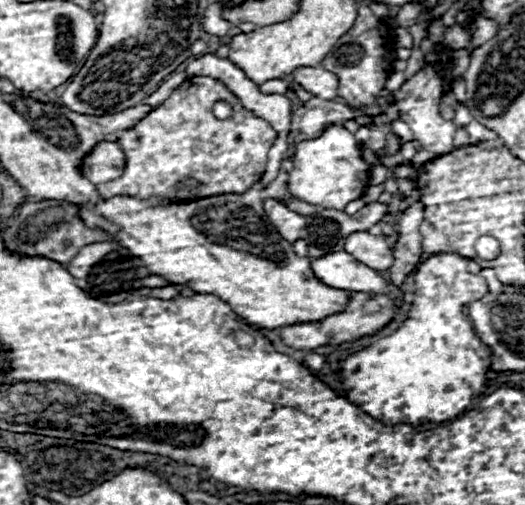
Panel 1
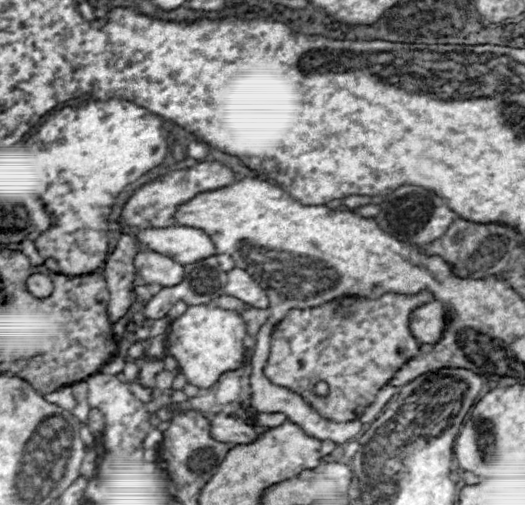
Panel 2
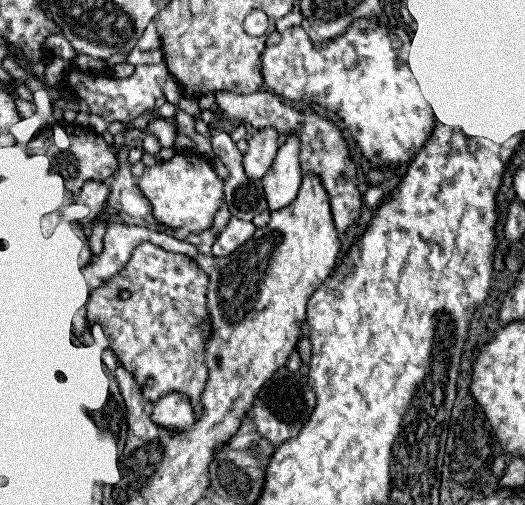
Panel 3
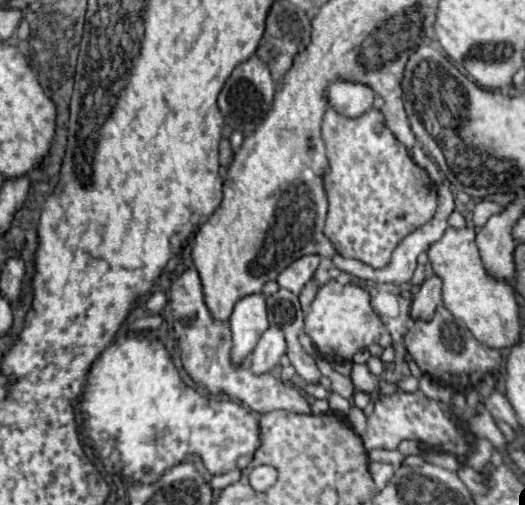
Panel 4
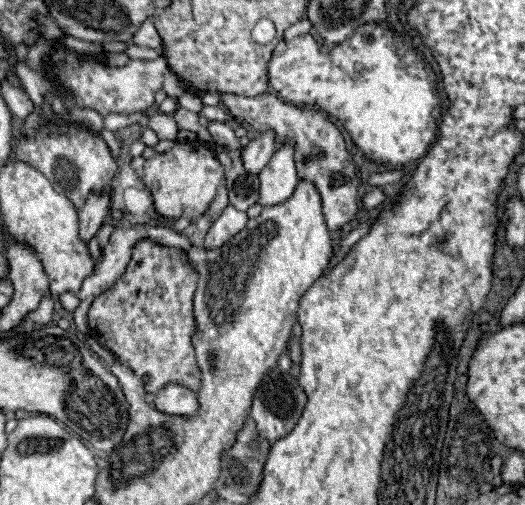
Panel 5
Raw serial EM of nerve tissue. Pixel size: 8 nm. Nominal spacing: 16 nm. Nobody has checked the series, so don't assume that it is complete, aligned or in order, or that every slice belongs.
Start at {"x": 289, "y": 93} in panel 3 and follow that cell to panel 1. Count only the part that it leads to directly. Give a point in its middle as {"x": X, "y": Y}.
{"x": 424, "y": 374}

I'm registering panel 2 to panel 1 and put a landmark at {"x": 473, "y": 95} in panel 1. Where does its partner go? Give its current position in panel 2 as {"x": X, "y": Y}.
{"x": 73, "y": 435}

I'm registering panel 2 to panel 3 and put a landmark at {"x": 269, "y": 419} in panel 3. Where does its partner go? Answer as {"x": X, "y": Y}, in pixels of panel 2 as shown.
{"x": 429, "y": 227}

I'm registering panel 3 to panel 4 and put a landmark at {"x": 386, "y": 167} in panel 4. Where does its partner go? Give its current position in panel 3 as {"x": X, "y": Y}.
{"x": 143, "y": 344}

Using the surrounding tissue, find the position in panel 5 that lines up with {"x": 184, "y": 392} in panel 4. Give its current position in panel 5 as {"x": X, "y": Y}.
{"x": 339, "y": 112}

